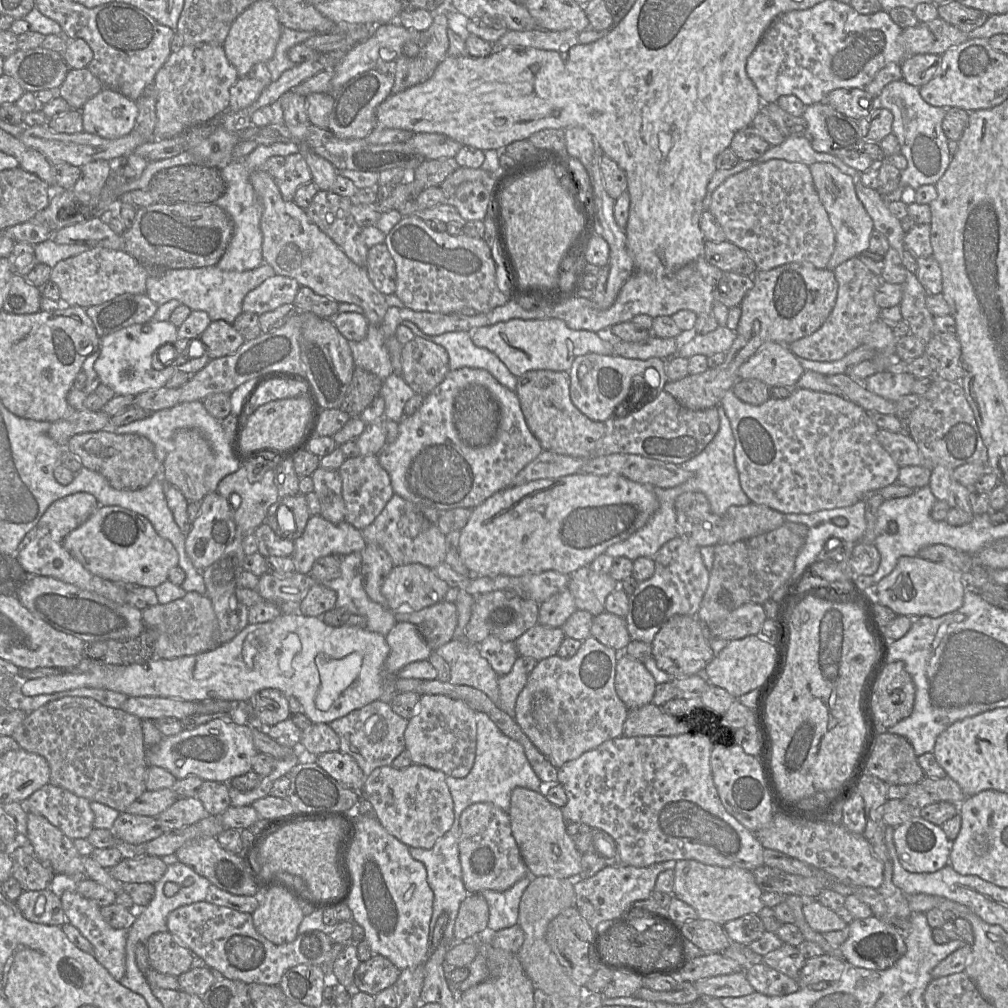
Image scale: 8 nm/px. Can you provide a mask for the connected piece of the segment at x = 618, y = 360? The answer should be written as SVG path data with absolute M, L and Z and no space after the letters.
M587 353L581 356L578 356L574 359L572 366L569 370L569 377L570 377L570 399L574 406L581 411L585 416L587 416L590 420L605 422L607 419L612 417L614 408L615 414L618 414L622 418L624 416L630 416L633 413L629 411L634 407L628 408L627 411L621 413L621 411L627 406L627 402L631 401L633 398L637 397L639 390L643 388L644 394L642 397L645 397L646 400L649 397L650 390L648 388L645 389L644 386L644 373L647 369L655 369L658 373L658 384L657 384L657 394L660 394L665 384L668 382L668 378L666 376L665 371L665 363L666 360L660 358L649 358L646 360L640 359L630 359L624 358L618 355L600 355L597 353Z

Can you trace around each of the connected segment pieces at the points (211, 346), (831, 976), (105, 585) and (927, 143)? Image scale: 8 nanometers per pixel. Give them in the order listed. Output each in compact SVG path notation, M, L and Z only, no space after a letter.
M223 320L211 321L199 339L207 347L210 360L235 353L246 341L231 324Z
M823 954L806 959L797 980L800 987L809 987L821 981L833 983L841 978L846 966L847 963L842 958Z
M86 492L68 495L53 502L38 523L24 536L16 553L26 576L49 576L83 590L94 592L117 604L126 604L127 586L92 574L63 546L65 537L81 526L99 508L96 498Z
M903 79L886 85L875 99L877 106L886 108L893 114L892 133L899 141L900 153L907 160L907 167L901 171L897 189L882 196L887 201L898 201L901 200L906 187L916 191L922 185L935 185L947 170L952 158L948 148L948 138L942 128L947 108L928 104L921 97L919 88Z

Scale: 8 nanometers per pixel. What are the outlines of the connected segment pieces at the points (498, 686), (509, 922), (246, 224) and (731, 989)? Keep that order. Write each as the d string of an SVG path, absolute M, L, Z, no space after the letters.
M452 639L436 651L450 666L450 683L471 686L484 692L498 708L515 718L517 698L526 685L529 675L524 667L524 657L518 656L511 671L499 677L489 662L481 656L479 645L467 639Z
M527 874L508 890L502 892L494 890L481 892L489 907L489 932L497 932L517 924L521 897L534 877Z
M280 142L271 145L258 145L251 153L244 157L234 158L226 167L222 168L221 177L226 182L225 193L214 204L223 209L233 222L233 236L217 266L227 271L247 271L260 266L264 260L262 256L263 234L260 228L262 205L250 182L250 175L256 170L263 170L265 162L273 156L288 156L299 152L294 142Z
M744 971L697 980L694 986L701 996L742 997L755 992Z

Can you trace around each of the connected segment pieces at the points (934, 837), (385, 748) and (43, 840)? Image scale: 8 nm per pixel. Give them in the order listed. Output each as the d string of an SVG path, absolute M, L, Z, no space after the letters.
M918 813L895 827L893 839L901 865L911 873L936 872L949 865L953 841L948 839L941 826L925 820Z
M376 700L330 722L329 725L340 738L339 751L353 757L364 775L369 776L378 767L391 766L394 759L406 749L404 733L408 721L396 714L390 703Z
M32 812L27 813L26 846L38 860L49 866L54 873L77 878L86 877L82 856L73 845L73 840L52 825L46 818Z

